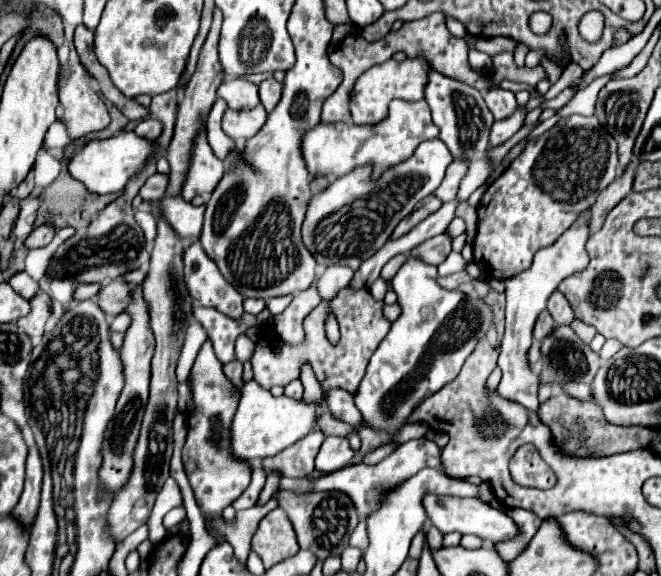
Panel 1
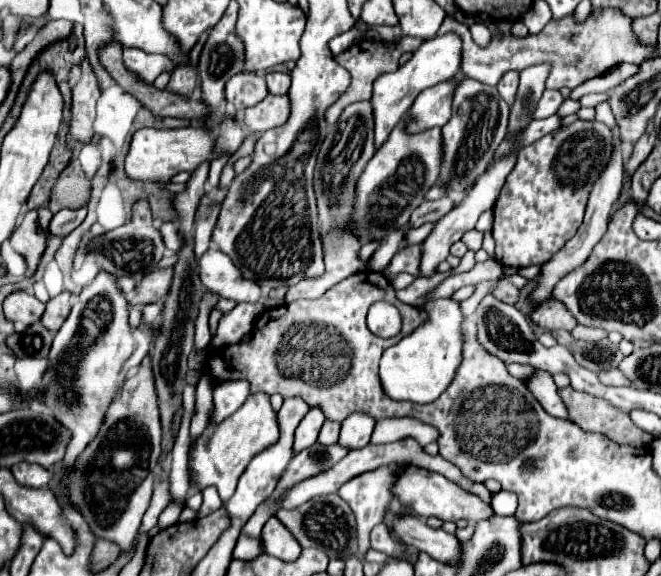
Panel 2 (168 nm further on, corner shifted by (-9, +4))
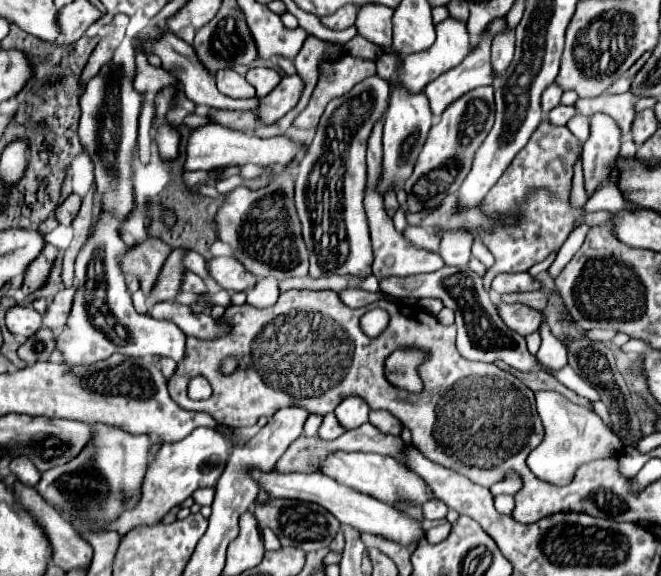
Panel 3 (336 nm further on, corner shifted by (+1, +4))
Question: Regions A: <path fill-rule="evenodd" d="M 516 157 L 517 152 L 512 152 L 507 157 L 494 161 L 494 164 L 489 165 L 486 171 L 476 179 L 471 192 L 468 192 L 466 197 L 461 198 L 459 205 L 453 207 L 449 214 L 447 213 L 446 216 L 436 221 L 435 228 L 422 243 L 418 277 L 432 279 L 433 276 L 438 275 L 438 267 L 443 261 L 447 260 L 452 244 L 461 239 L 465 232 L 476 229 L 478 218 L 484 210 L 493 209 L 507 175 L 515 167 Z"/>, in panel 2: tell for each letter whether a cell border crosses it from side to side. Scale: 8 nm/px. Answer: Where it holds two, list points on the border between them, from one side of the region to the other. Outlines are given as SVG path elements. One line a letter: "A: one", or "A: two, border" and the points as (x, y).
A: one

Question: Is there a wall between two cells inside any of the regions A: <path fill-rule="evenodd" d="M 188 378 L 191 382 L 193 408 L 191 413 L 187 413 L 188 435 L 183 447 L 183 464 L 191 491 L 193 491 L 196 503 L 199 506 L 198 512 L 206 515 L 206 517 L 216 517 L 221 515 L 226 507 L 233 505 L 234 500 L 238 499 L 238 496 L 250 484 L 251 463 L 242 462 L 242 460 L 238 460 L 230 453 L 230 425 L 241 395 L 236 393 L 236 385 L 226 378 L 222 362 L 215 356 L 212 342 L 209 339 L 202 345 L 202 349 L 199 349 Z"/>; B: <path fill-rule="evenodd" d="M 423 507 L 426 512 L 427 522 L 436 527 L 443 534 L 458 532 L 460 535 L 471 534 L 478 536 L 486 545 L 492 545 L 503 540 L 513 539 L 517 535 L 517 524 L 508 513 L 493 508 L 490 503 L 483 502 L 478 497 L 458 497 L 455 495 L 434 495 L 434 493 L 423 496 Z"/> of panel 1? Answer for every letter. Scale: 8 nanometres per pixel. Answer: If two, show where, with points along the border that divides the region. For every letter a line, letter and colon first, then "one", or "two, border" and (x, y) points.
A: one
B: one

